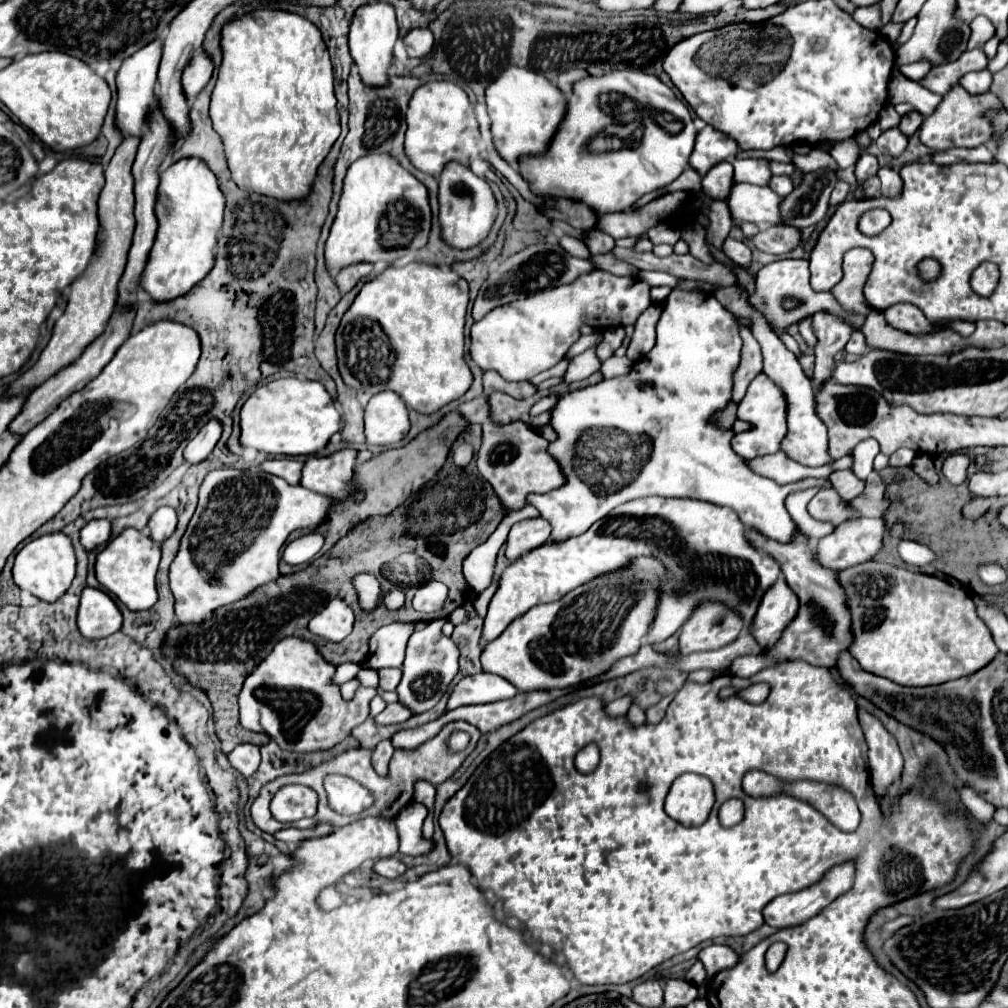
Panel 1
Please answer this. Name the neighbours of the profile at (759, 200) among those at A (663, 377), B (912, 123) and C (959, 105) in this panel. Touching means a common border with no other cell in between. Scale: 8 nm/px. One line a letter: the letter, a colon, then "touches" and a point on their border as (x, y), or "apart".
A: apart
B: apart
C: apart

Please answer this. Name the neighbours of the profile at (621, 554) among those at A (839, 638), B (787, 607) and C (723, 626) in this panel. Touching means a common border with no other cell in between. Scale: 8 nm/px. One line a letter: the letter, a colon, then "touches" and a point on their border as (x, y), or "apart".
A: touches (764, 551)
B: touches (760, 600)
C: touches (724, 606)

